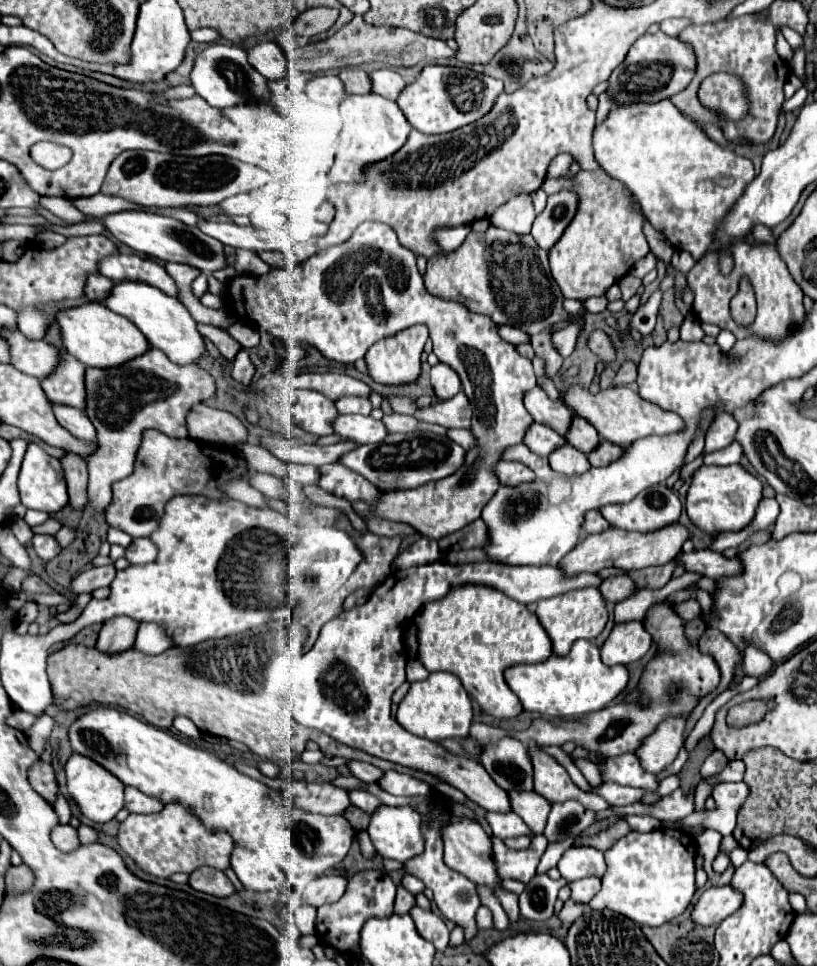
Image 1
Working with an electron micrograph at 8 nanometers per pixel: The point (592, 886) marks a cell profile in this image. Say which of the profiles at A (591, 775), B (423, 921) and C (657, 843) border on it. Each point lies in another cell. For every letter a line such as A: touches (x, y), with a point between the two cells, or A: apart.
A: apart
B: apart
C: touches (595, 894)

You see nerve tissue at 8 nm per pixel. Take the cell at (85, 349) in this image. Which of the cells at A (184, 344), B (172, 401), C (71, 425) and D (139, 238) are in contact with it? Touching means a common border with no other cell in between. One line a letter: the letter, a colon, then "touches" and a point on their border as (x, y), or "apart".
A: touches (127, 319)
B: touches (118, 365)
C: apart
D: apart

